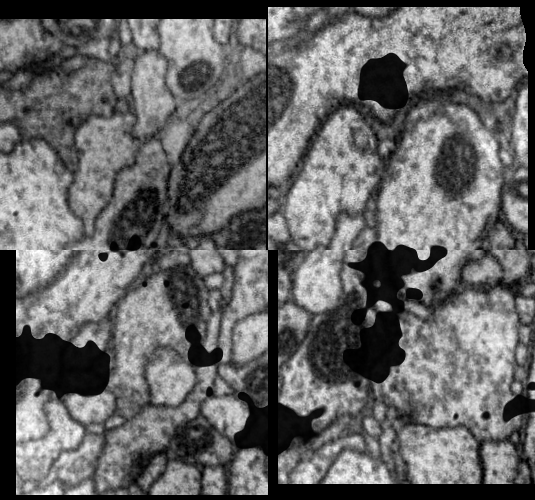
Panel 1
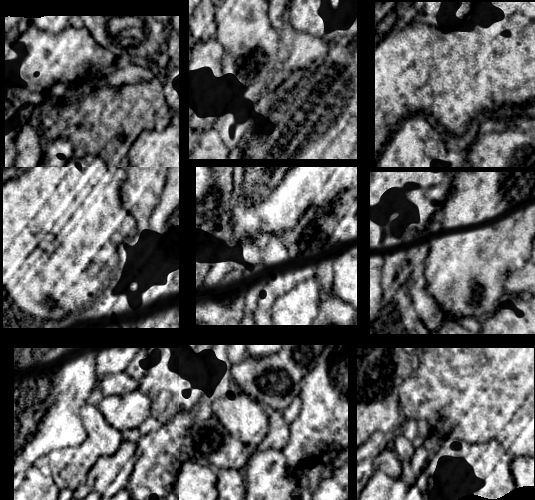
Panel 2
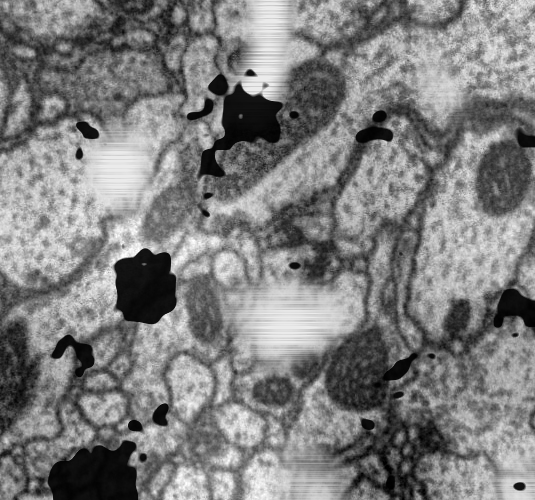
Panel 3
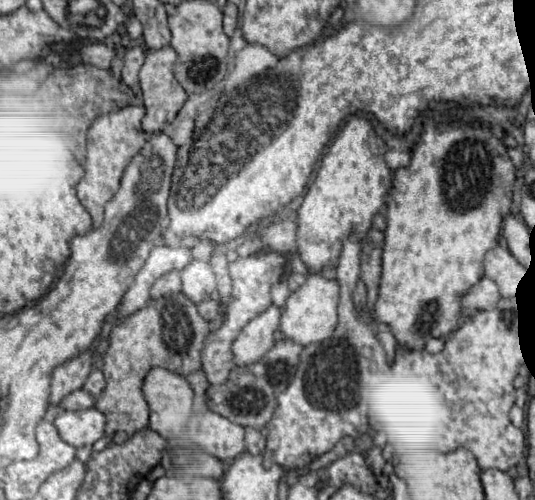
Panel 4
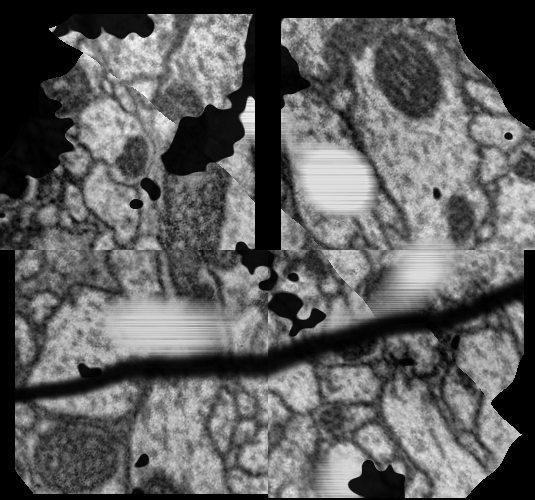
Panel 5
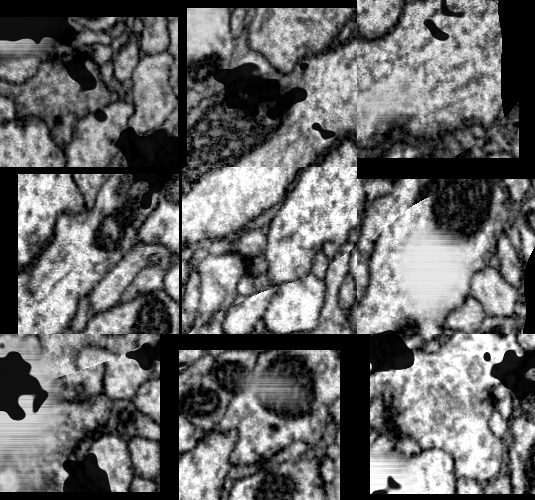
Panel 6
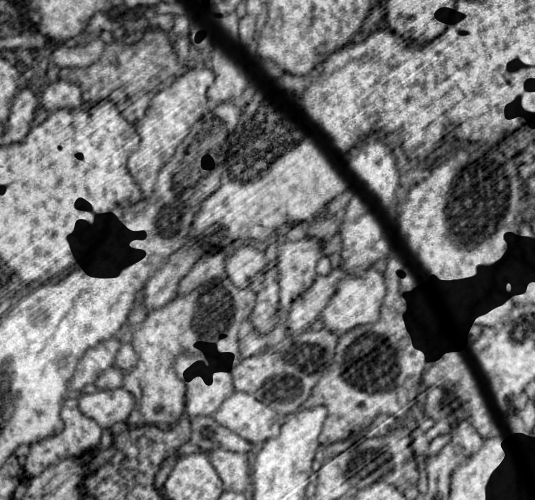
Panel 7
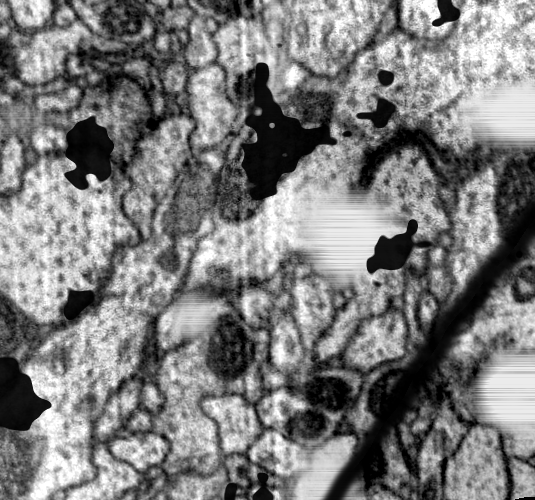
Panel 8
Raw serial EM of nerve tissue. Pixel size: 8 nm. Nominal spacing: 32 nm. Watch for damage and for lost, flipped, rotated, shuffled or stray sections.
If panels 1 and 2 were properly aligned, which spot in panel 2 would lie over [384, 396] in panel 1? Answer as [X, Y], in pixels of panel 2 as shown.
[414, 414]

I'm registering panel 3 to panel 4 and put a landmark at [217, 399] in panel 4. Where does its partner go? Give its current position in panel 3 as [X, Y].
[240, 388]

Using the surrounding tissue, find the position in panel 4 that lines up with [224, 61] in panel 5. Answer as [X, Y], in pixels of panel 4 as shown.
[340, 84]

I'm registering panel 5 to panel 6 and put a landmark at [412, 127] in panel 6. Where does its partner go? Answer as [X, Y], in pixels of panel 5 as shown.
[352, 32]

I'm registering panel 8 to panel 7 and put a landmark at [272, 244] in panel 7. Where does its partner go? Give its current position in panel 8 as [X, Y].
[279, 280]

